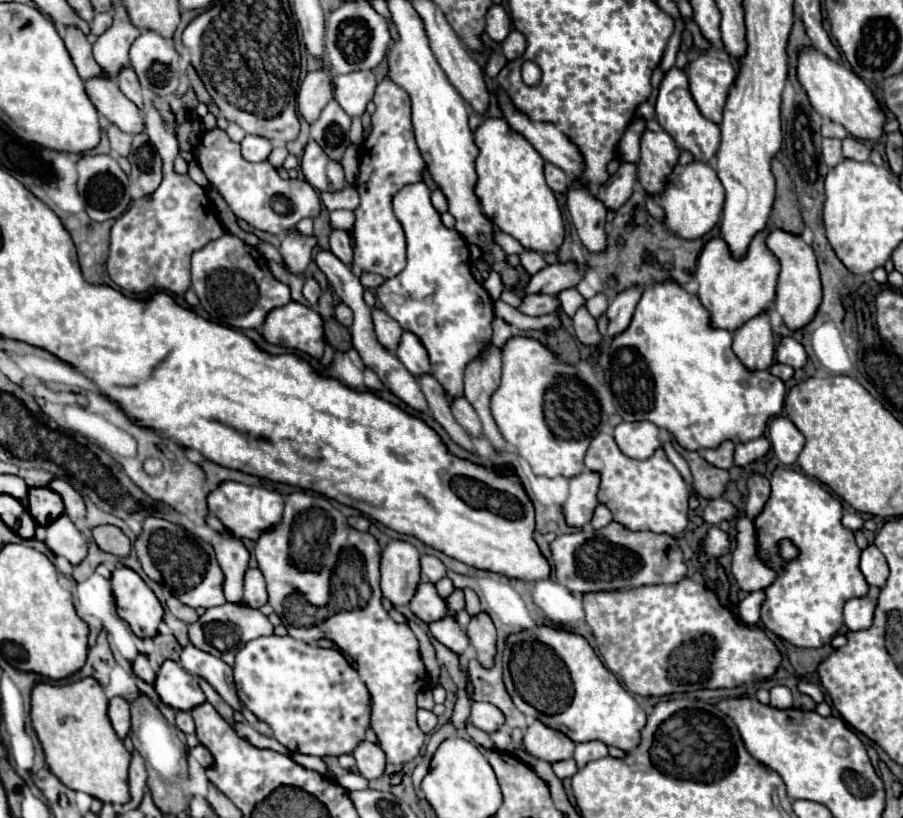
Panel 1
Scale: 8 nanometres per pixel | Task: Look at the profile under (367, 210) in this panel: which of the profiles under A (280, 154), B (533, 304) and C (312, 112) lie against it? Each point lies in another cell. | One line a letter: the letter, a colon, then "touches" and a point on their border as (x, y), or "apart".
A: apart
B: apart
C: apart

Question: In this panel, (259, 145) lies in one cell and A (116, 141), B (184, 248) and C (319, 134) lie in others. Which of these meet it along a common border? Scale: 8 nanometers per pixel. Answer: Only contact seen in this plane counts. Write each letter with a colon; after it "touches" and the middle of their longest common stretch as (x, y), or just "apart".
A: apart
B: apart
C: apart

